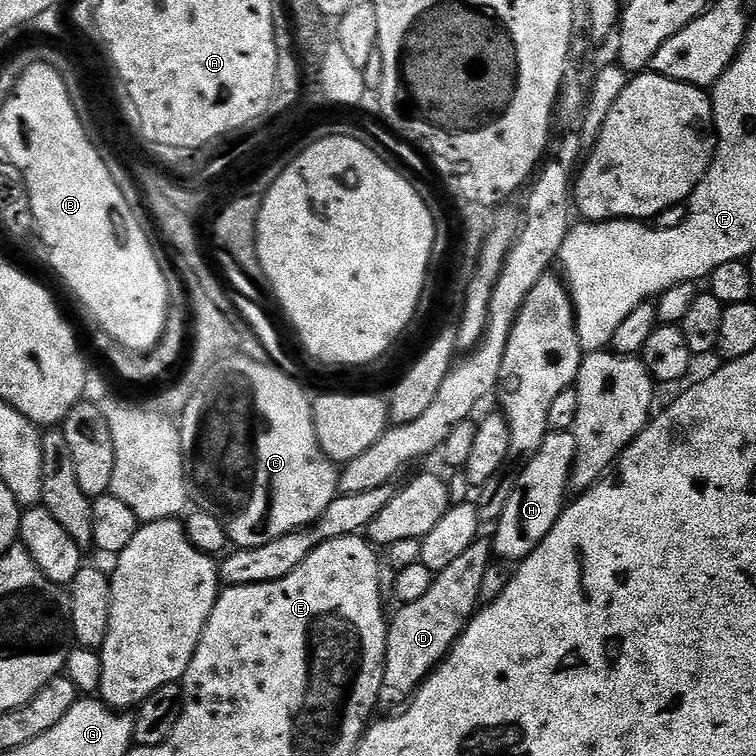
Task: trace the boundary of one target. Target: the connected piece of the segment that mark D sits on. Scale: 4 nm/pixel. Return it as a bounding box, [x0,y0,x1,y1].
[378,538,494,710]

